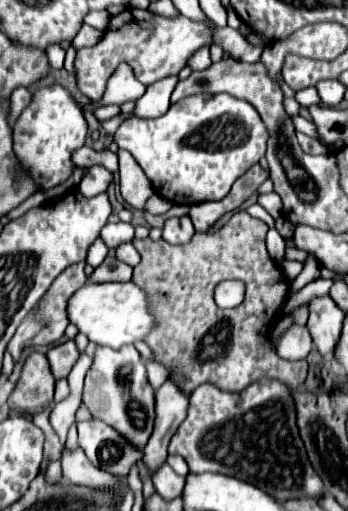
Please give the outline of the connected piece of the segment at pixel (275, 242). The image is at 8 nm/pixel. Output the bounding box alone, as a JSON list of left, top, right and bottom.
[267,228,285,256]

